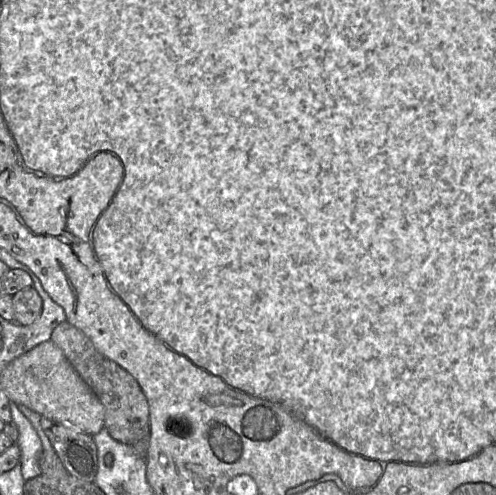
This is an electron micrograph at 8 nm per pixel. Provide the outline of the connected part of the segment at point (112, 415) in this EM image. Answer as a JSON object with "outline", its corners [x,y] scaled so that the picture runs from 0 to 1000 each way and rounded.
{"outline":[[[127,651],[105,671],[103,685],[212,822],[210,865],[222,881],[266,901],[302,875],[300,818],[276,768],[246,739],[204,715],[185,689],[153,659]]]}

